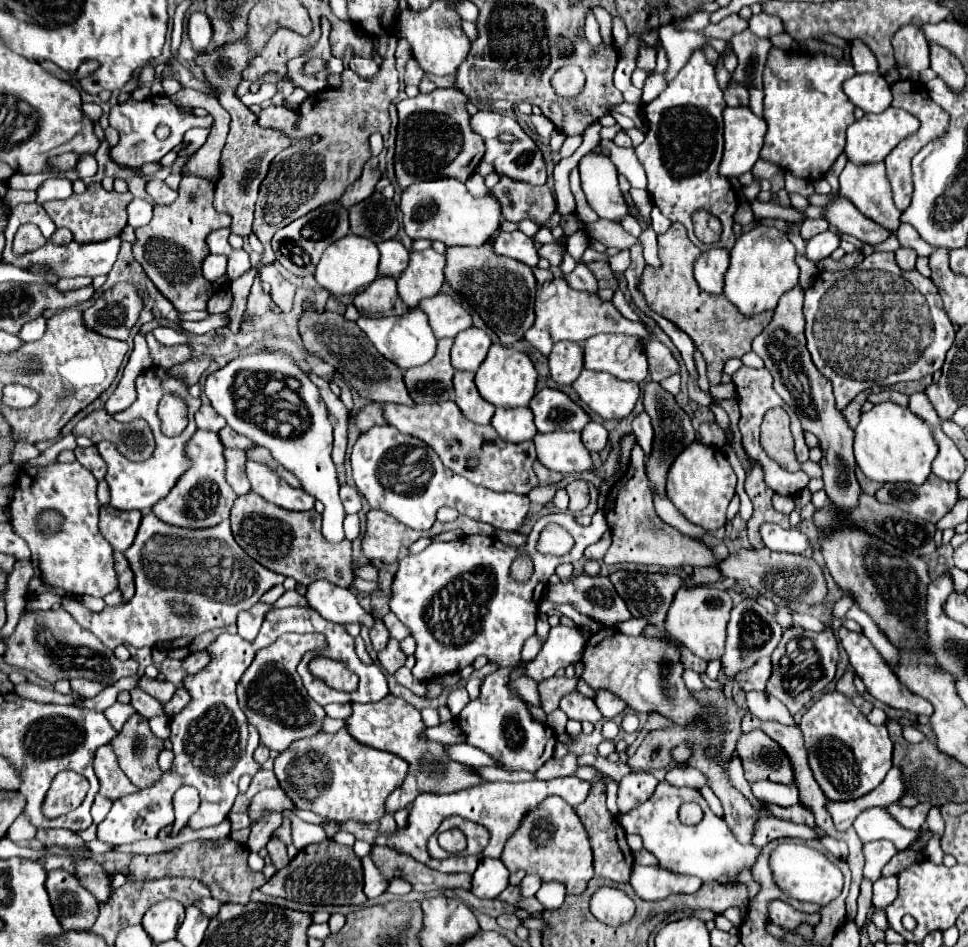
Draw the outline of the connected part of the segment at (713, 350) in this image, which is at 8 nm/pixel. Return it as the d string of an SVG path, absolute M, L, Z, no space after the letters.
M671 224L671 228L657 236L659 242L659 258L663 268L655 270L651 266L645 268L641 280L641 292L645 294L647 304L675 326L679 326L695 344L695 348L703 354L707 362L707 376L710 385L721 384L723 364L729 358L741 358L751 350L753 338L771 322L773 312L767 310L757 316L743 316L725 296L711 296L699 288L693 278L693 262L701 254L701 250L687 238L687 230L683 224Z

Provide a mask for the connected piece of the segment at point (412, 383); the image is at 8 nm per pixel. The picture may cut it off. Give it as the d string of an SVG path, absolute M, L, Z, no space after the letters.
M443 338L439 340L437 354L423 366L405 370L405 386L409 396L415 404L429 404L441 400L453 400L453 374L455 368L451 366L451 352L453 340Z

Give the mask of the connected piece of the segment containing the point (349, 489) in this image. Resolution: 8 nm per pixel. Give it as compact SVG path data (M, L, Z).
M349 484L341 486L341 500L343 500L343 506L345 506L347 514L357 514L361 510L361 506L363 506L359 492Z

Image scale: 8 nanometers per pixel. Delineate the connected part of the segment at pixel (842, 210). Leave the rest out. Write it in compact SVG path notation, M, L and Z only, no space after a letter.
M839 196L835 198L827 208L825 208L825 216L829 220L831 226L835 226L841 234L851 234L855 238L859 238L865 244L879 244L883 242L891 232L887 232L885 228L881 228L879 224L871 222L869 218L865 218L847 198Z

